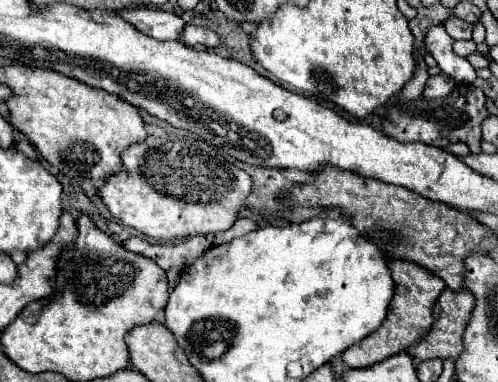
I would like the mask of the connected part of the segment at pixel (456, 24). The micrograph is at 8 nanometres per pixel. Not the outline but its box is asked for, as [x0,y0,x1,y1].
[444,16,474,40]

